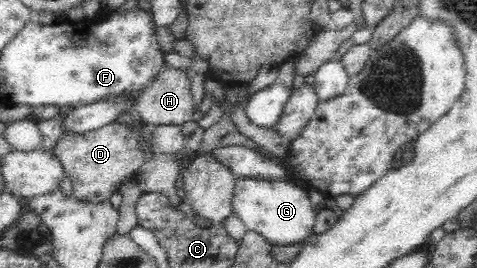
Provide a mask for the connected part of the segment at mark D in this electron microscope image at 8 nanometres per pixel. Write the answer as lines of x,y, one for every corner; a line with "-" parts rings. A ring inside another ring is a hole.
117,122
82,135
63,133
54,148
54,155
61,163
64,174
71,180
74,195
85,201
99,201
112,195
115,188
132,180
146,161
129,127

